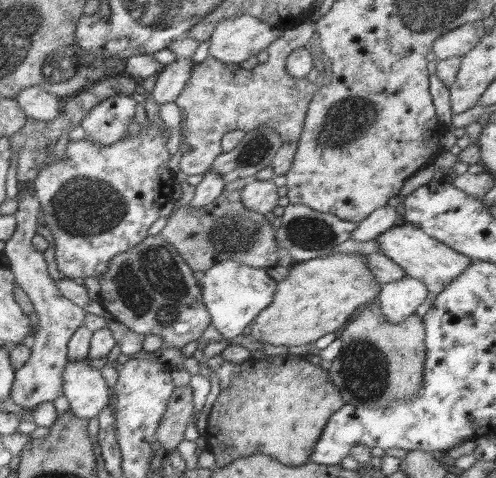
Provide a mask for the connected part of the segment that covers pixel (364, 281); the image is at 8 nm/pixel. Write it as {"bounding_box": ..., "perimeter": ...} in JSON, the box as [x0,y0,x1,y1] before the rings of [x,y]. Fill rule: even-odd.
{"bounding_box":[251,252,381,345],"perimeter":[[[337,252],[324,258],[295,262],[289,275],[278,282],[269,307],[251,321],[251,334],[257,341],[271,345],[313,345],[319,337],[337,333],[351,315],[365,305],[376,302],[381,289],[361,252]]]}

